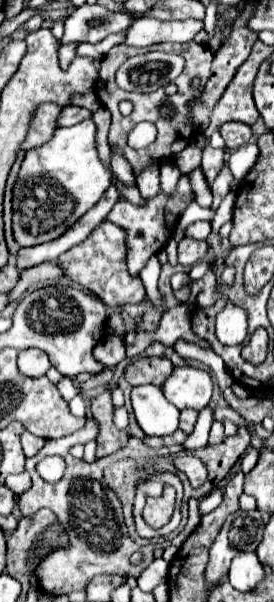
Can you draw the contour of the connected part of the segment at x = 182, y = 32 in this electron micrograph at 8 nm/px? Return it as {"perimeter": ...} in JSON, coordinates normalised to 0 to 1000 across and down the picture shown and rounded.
{"perimeter":[[[555,30],[511,33],[489,37],[489,43],[467,53],[460,73],[474,76],[547,76],[569,70],[693,70],[730,50],[745,50],[737,33],[657,33],[657,37],[650,33],[591,37]]]}

